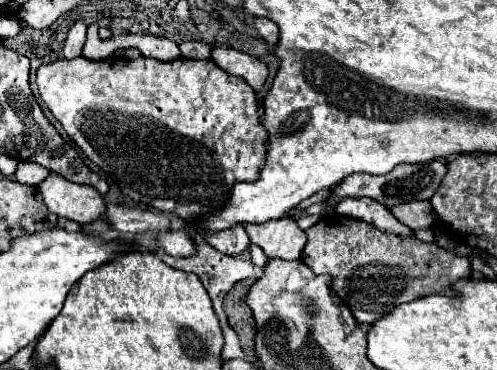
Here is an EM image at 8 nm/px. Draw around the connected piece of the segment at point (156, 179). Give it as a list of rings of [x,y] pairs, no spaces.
[[[85,57],[59,59],[37,69],[41,99],[63,125],[69,139],[105,173],[109,173],[125,195],[137,203],[175,213],[193,223],[199,215],[215,211],[227,201],[233,181],[255,181],[265,159],[267,131],[259,125],[257,97],[251,85],[225,73],[213,61],[157,61],[119,59],[89,61]]]

